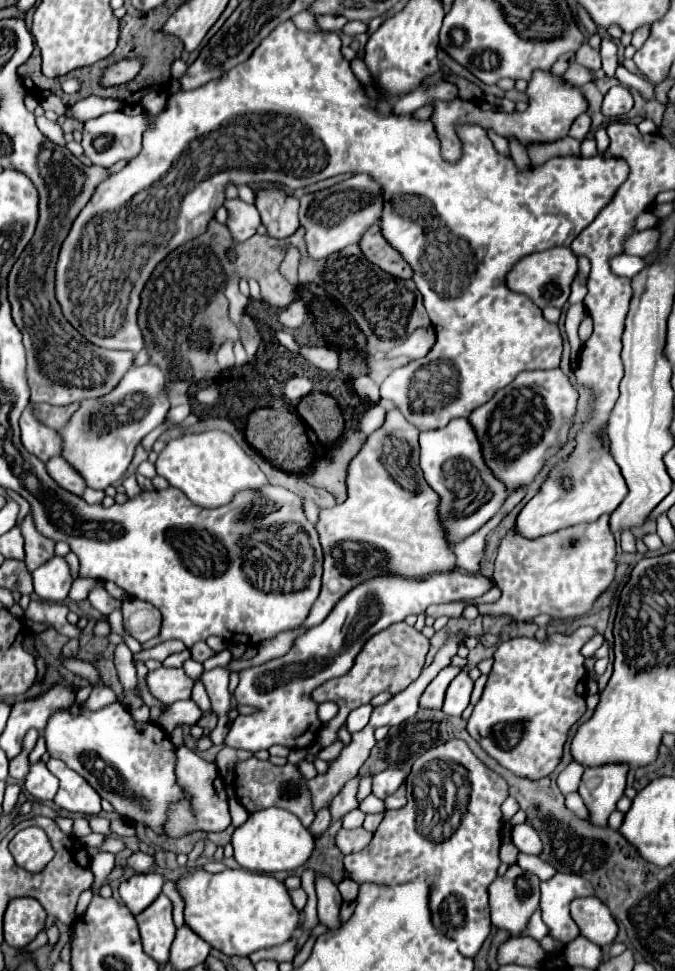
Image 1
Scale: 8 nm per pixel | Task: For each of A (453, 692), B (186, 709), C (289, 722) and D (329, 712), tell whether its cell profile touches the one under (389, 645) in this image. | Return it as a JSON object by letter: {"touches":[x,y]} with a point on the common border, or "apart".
{"A":"apart","B":"apart","C":{"touches":[353,661]},"D":{"touches":[331,701]}}

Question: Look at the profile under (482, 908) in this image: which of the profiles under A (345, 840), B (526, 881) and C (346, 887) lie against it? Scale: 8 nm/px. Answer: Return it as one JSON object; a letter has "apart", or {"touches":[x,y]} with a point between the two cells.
{"A":{"touches":[361,849]},"B":{"touches":[488,902]},"C":{"touches":[355,881]}}

